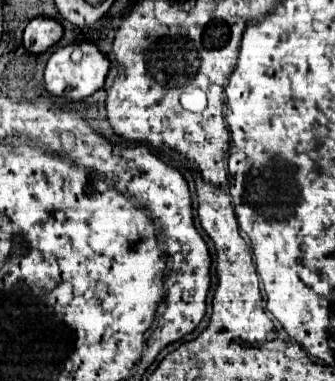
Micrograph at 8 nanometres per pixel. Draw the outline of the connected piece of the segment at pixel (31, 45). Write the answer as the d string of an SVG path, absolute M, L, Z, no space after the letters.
M36 16L24 30L24 46L28 52L44 52L54 46L64 34L64 28L58 20L48 16Z

